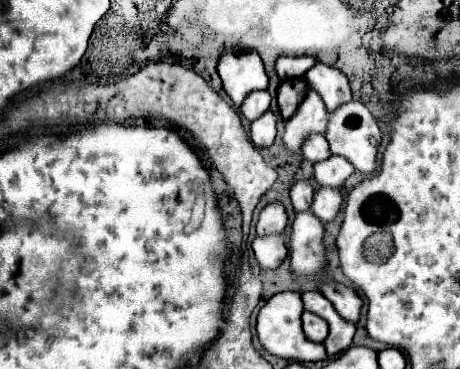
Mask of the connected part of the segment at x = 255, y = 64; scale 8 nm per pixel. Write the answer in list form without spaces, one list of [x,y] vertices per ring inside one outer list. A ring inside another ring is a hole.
[[[250,49],[226,51],[220,57],[218,73],[222,77],[224,91],[238,107],[248,97],[248,93],[268,87],[268,75],[264,71],[264,63],[260,55]]]

